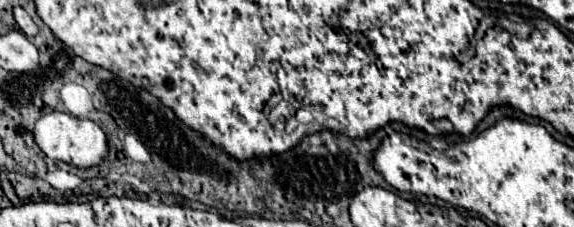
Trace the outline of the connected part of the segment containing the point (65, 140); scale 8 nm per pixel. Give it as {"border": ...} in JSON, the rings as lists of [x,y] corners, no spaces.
{"border":[[[52,110],[48,114],[44,114],[34,128],[34,140],[38,144],[38,148],[52,160],[62,160],[66,164],[76,166],[78,170],[88,170],[92,166],[100,166],[104,162],[104,158],[108,156],[108,138],[104,134],[104,130],[92,122],[92,120],[80,120],[72,114],[66,112],[58,112]]]}

